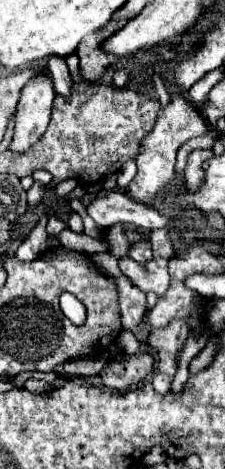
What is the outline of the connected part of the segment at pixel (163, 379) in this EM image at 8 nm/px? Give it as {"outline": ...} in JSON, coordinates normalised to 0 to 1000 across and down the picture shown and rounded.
{"outline":[[[707,793],[680,802],[671,819],[680,819],[680,832],[698,832],[698,840],[742,840],[742,836],[751,836],[751,827],[760,827],[751,806],[742,806],[733,797],[707,797]]]}

